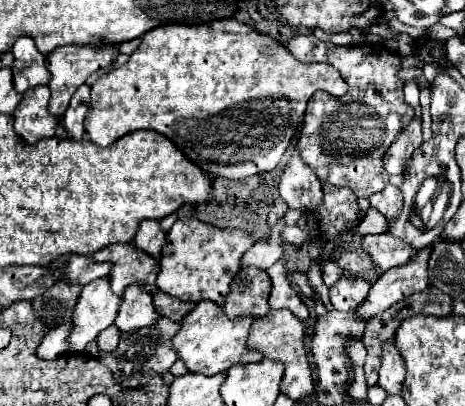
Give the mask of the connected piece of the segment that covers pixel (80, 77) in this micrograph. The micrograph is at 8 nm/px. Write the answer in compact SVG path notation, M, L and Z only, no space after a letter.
M64 45L64 47L58 47L52 53L48 53L46 55L46 67L52 75L52 79L48 83L48 87L52 91L48 109L52 109L56 117L62 117L64 111L68 109L70 97L74 95L76 87L80 87L92 73L106 71L118 55L120 55L118 45Z

